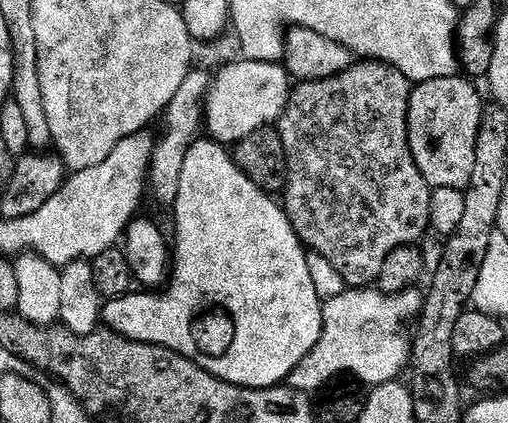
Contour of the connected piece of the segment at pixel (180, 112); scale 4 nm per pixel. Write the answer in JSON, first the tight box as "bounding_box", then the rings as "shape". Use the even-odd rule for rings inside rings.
{"bounding_box":[148,68,213,208],"shape":[[[193,68],[182,80],[182,88],[174,100],[170,100],[167,110],[162,115],[164,136],[156,143],[156,151],[152,154],[152,168],[148,171],[150,194],[168,208],[175,207],[178,200],[178,184],[182,180],[182,164],[186,161],[186,152],[198,141],[204,126],[204,103],[208,100],[208,90],[212,86],[213,75],[200,68]]]}

